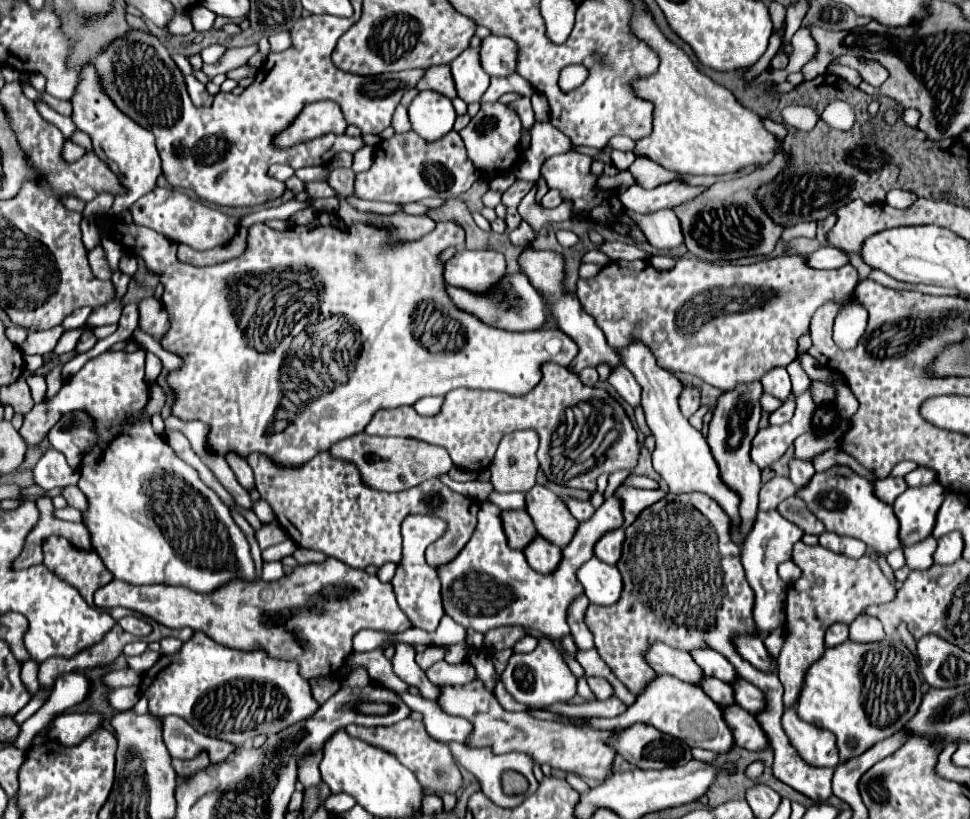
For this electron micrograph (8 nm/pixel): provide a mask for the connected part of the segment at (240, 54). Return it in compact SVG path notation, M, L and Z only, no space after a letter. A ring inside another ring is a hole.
M257 44L229 49L216 65L204 63L201 70L212 80L218 74L226 74L231 69L245 65L249 58L257 52Z

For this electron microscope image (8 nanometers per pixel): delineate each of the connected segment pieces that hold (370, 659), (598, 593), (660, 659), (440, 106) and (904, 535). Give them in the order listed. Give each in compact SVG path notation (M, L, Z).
M391 644L380 645L378 649L368 651L368 653L352 653L352 657L348 657L348 661L344 663L344 669L338 673L338 677L342 679L352 667L362 665L368 669L368 675L372 677L372 681L378 681L386 685L388 689L394 689L396 693L406 693L408 685L394 675L391 661L384 657L384 651L389 646Z
M598 557L586 561L578 571L584 595L594 605L616 605L622 595L622 575L614 565L606 565Z
M656 643L648 651L648 663L652 663L652 669L656 669L658 675L672 675L692 685L700 685L700 681L704 679L704 671L700 669L700 665L696 665L690 653L672 649L668 645Z
M420 91L408 107L412 129L426 141L436 141L454 125L452 101L436 91Z
M930 483L916 489L906 489L894 501L894 515L900 523L902 547L912 547L932 535L936 513L946 497L940 483Z

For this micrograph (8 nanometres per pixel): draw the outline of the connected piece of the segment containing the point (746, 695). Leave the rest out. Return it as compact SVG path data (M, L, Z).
M738 679L734 687L736 687L736 703L742 709L746 709L748 713L754 713L754 715L758 715L766 709L766 697L756 685L752 685L744 679Z

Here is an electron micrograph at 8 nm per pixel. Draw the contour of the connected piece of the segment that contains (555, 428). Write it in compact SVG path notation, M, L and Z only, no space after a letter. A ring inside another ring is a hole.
M548 363L542 373L544 377L536 389L520 397L496 391L456 389L444 397L444 405L434 417L422 417L408 405L380 409L364 431L372 435L398 435L442 445L448 449L456 467L480 471L490 465L502 435L516 429L534 429L540 437L538 463L548 481L572 489L586 489L590 495L596 491L596 479L600 473L634 469L640 457L640 443L624 407L606 389L584 385L568 367ZM594 439L596 453L590 453Z

